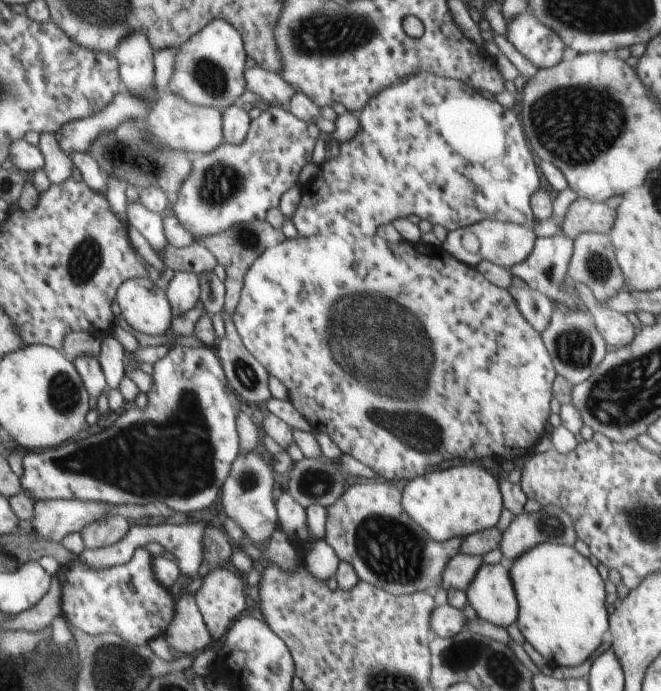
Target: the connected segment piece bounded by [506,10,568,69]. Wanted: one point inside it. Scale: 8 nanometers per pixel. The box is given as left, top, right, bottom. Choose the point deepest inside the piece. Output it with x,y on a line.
537,42

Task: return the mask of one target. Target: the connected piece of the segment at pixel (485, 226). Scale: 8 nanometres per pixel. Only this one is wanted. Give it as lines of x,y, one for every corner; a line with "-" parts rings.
486,219
464,228
449,231
441,247
469,267
476,268
480,261
488,261
502,268
510,269
528,258
537,238
534,233
534,223
521,225

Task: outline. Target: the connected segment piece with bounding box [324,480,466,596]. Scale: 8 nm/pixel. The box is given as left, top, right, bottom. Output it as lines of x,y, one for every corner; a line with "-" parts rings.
386,480
354,482
343,495
329,507
324,540
336,551
339,561
354,567
360,581
366,581
394,596
409,595
420,591
433,592
442,584
442,573
451,558
460,553
466,537
454,537
440,542
434,540
417,522
408,516
402,506
400,484

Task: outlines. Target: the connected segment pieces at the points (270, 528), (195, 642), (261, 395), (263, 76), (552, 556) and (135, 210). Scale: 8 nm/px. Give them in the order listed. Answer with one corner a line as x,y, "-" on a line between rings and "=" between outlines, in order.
253,451
240,453
235,457
229,475
222,485
222,506
224,512
246,533
247,542
268,543
271,534
277,532
278,515
272,497
274,490
274,468
264,460
264,456
=
193,596
179,598
173,621
164,634
169,648
187,656
194,656
215,643
=
224,310
220,316
223,318
225,333
217,340
215,351
230,386
248,403
267,402
272,397
268,389
268,371
244,346
233,316
=
261,66
244,71
245,90
254,92
258,98
270,105
288,104
295,94
293,88
278,74
=
542,543
521,554
508,564
519,611
517,627
522,636
547,660
556,666
580,666
602,644
602,636
609,629
606,611
604,580
588,557
582,556
573,545
=
127,201
126,222
134,226
158,255
161,260
161,250
166,246
167,240
164,234
163,217
146,210
140,202

